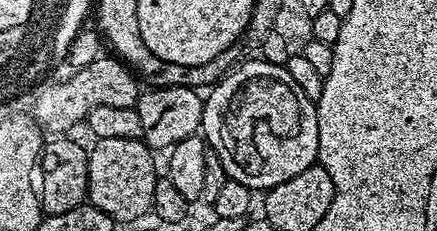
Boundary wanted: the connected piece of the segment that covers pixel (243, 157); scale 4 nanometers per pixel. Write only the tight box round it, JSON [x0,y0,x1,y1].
[201,60,319,192]

